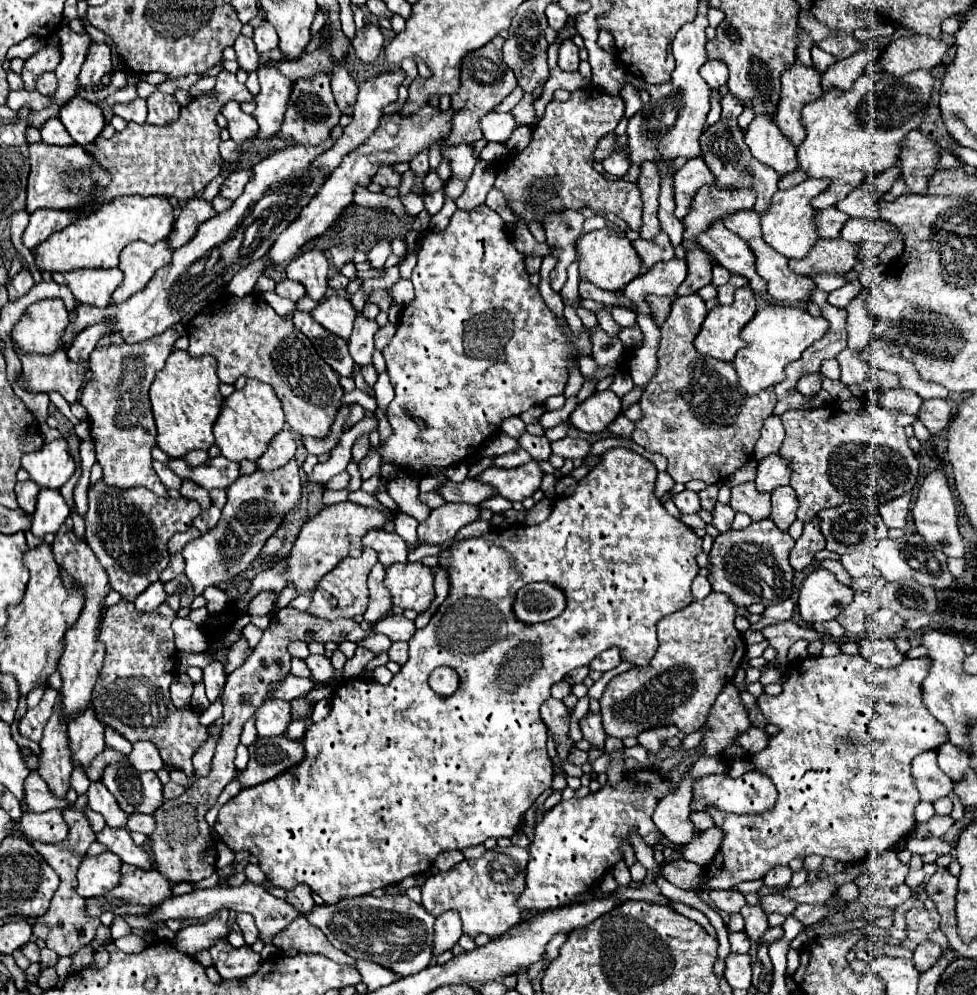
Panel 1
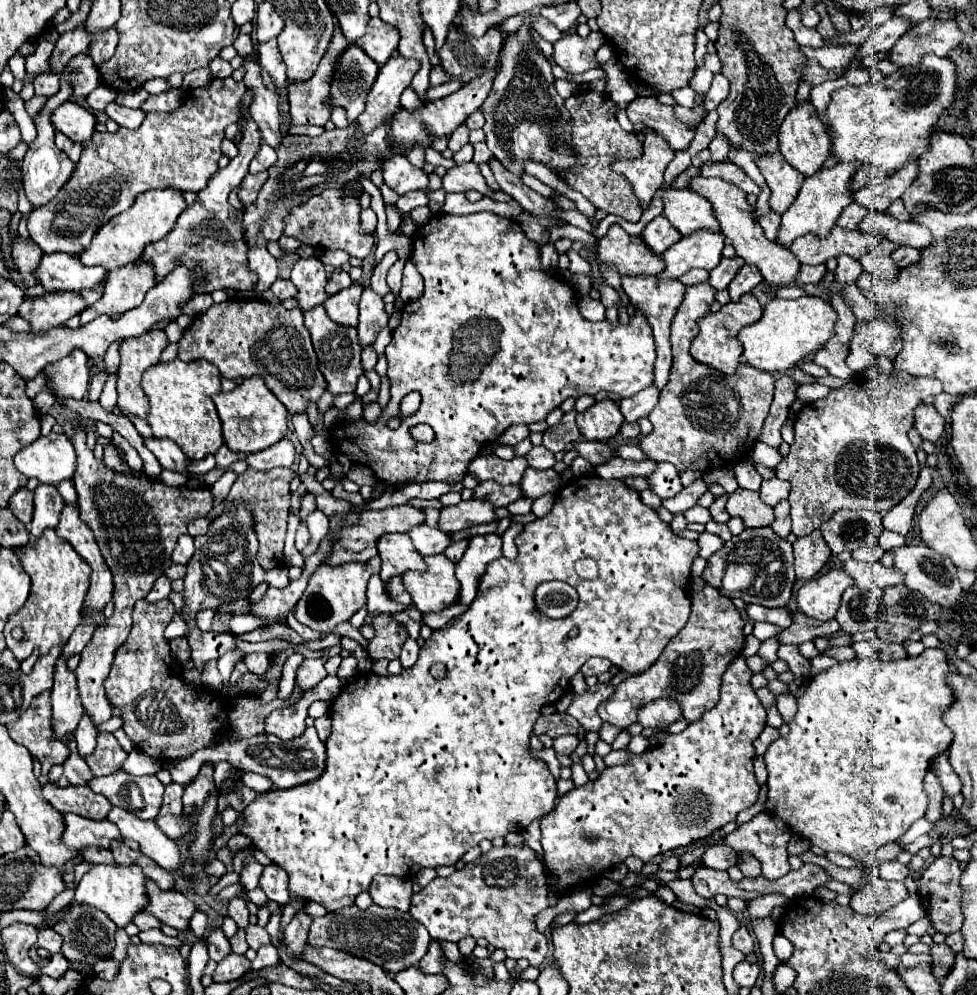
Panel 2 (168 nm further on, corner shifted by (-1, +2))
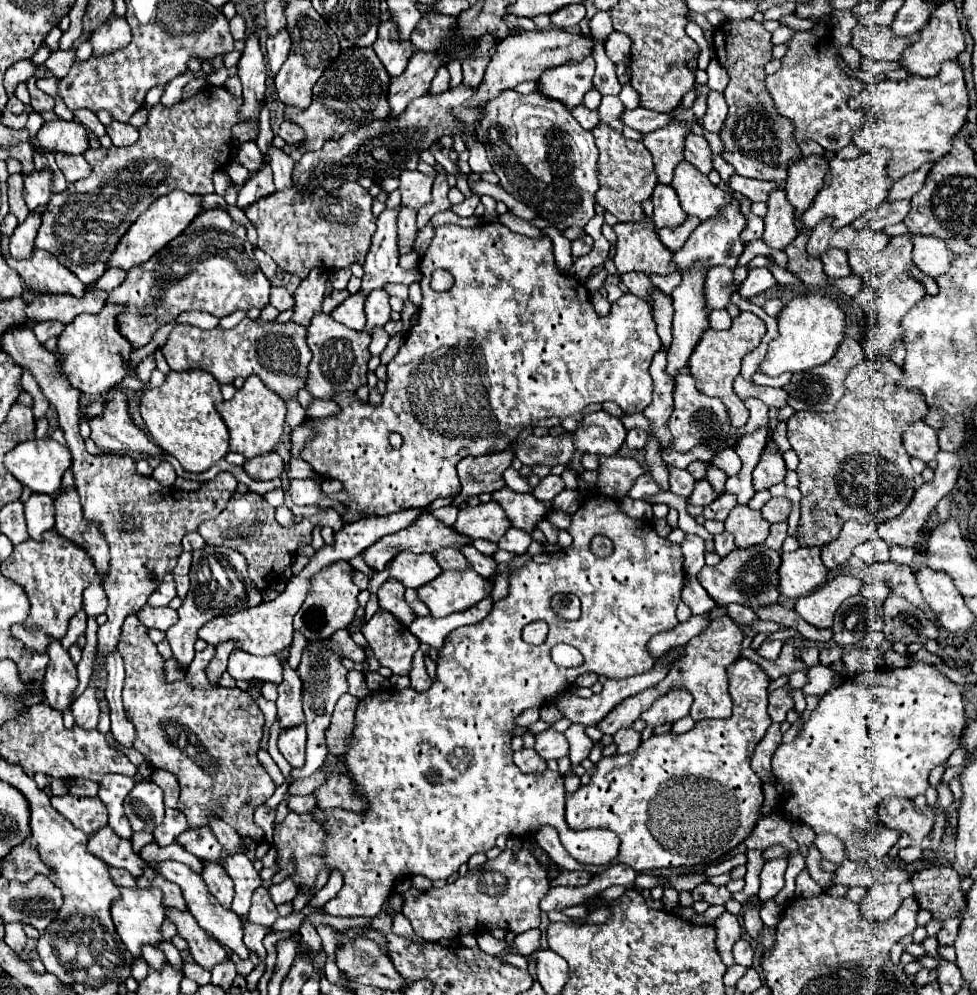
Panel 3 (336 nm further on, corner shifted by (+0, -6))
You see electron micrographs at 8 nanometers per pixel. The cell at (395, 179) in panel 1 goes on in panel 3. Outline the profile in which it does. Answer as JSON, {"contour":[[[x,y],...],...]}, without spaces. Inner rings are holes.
{"contour":[[[404,171],[400,177],[400,195],[402,195],[402,205],[420,209],[422,205],[430,203],[430,189],[432,189],[432,179],[420,171]]]}

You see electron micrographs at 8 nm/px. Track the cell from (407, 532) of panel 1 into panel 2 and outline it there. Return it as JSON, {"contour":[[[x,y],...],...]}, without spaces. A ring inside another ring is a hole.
{"contour":[[[419,525],[419,529],[411,529],[409,537],[413,539],[413,545],[423,555],[441,555],[449,545],[451,537],[439,529],[431,529],[427,525]]]}

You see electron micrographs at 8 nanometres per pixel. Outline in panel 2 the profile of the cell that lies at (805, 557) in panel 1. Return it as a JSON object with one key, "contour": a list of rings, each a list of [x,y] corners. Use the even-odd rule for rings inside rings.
{"contour":[[[815,531],[803,539],[797,539],[793,543],[793,565],[797,579],[811,579],[815,577],[827,559],[831,557],[831,551],[827,549],[827,543],[823,541],[821,533]]]}

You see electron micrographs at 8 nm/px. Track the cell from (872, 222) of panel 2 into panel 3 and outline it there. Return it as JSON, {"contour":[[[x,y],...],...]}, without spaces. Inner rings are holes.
{"contour":[[[912,235],[912,245],[914,245],[912,259],[920,271],[924,271],[926,275],[930,275],[934,279],[948,271],[952,253],[944,245],[942,239],[926,237],[926,235]]]}

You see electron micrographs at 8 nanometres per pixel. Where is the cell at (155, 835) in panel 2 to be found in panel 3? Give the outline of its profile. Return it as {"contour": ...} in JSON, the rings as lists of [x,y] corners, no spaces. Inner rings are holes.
{"contour":[[[170,859],[158,861],[158,863],[154,863],[154,865],[146,863],[146,865],[152,867],[152,869],[156,869],[156,873],[160,873],[162,877],[166,877],[166,879],[172,881],[172,883],[176,883],[176,885],[182,889],[182,895],[184,895],[184,901],[186,901],[186,909],[194,915],[194,919],[198,921],[198,925],[200,925],[210,937],[214,937],[218,943],[222,943],[222,945],[228,947],[230,951],[238,953],[240,959],[248,959],[248,947],[246,947],[244,941],[242,941],[240,917],[238,917],[234,911],[224,909],[224,907],[212,897],[212,893],[208,891],[206,883],[204,883],[204,879],[202,879],[200,875],[196,875],[196,873],[194,873],[190,867],[186,867],[184,863],[170,861]]]}

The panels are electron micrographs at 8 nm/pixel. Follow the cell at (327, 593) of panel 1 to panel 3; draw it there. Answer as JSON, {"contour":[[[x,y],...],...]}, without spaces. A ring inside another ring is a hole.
{"contour":[[[336,561],[330,567],[322,569],[318,575],[314,575],[306,601],[294,615],[294,629],[300,631],[308,641],[328,639],[334,631],[346,629],[354,621],[358,611],[356,597],[360,593],[358,585],[354,583],[354,573],[356,569],[348,561]]]}

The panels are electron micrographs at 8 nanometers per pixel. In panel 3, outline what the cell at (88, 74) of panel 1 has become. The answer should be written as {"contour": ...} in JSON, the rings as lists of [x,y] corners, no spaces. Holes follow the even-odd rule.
{"contour":[[[110,15],[110,19],[102,27],[98,27],[90,37],[90,43],[94,47],[94,57],[108,55],[126,47],[130,37],[132,37],[130,25],[126,23],[126,19]]]}

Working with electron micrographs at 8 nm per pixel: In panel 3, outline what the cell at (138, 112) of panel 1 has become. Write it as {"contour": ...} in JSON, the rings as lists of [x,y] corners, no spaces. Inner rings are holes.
{"contour":[[[112,121],[106,127],[106,133],[110,135],[112,143],[118,147],[128,147],[128,145],[134,145],[134,141],[138,141],[138,129],[132,127],[130,123],[122,125],[120,121]]]}

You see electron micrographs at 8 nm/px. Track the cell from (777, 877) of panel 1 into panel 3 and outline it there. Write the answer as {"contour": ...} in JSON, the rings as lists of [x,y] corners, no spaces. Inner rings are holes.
{"contour":[[[778,857],[764,863],[762,873],[760,873],[760,891],[758,891],[758,897],[762,903],[770,901],[770,897],[774,897],[784,887],[786,865],[788,865],[786,857]]]}

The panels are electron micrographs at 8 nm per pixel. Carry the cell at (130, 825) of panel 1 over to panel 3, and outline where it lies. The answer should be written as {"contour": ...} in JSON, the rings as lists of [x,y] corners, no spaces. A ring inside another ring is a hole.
{"contour":[[[210,827],[206,829],[186,829],[178,835],[178,845],[182,845],[192,855],[200,857],[202,861],[216,861],[222,855],[222,845],[212,835]]]}

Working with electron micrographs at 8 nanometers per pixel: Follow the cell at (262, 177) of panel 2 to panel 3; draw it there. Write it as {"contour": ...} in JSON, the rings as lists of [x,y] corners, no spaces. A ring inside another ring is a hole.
{"contour":[[[348,181],[336,191],[300,191],[290,187],[262,197],[244,209],[258,231],[258,249],[268,253],[282,271],[304,279],[312,267],[348,269],[352,263],[364,263],[370,249],[370,237],[376,231],[372,215],[372,197],[356,181]]]}

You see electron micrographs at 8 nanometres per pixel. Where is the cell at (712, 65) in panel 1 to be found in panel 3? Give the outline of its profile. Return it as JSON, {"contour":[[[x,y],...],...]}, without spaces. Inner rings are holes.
{"contour":[[[710,91],[708,99],[706,99],[706,115],[704,115],[704,129],[718,133],[722,129],[722,123],[726,119],[728,113],[728,105],[724,99],[724,93],[718,91]]]}

